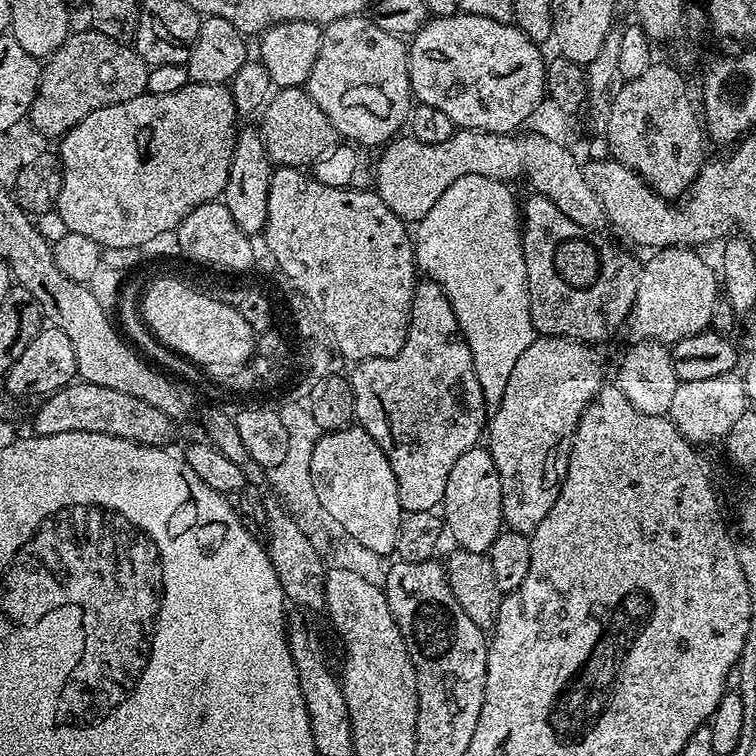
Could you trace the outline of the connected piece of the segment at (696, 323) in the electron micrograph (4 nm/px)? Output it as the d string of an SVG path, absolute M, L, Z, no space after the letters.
M691 247L662 248L638 268L638 290L634 294L632 313L628 315L627 331L636 335L637 341L654 340L669 346L677 340L705 331L716 312L718 276Z

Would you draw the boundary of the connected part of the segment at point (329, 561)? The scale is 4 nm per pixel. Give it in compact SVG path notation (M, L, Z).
M292 398L279 407L280 417L285 423L286 434L290 437L286 458L277 467L267 469L266 480L271 488L287 504L287 510L298 522L302 534L310 539L310 546L314 547L322 558L326 570L349 570L361 575L366 582L383 587L393 566L393 559L386 555L376 554L361 543L350 542L348 535L340 523L322 509L318 494L314 491L314 482L310 476L310 461L313 450L319 440L322 430L318 427L313 416L313 406L306 400Z

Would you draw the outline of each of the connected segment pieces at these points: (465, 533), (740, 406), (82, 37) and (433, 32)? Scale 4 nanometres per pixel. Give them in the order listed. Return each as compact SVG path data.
M477 446L466 450L454 467L450 469L450 478L446 478L446 494L442 505L442 519L446 525L447 535L452 535L452 544L458 548L487 553L488 547L498 538L504 528L502 518L502 482L498 482L498 466L494 466L494 458L489 454L487 447Z
M731 371L718 374L718 378L705 378L699 382L679 381L674 390L674 402L670 402L668 416L693 446L701 446L700 444L708 444L711 440L723 441L730 426L734 426L734 421L743 412L749 411L749 408L750 401L743 375Z
M95 30L73 31L62 46L43 61L40 85L30 113L30 121L42 135L59 138L82 122L86 114L102 110L102 106L130 102L130 98L138 98L148 91L146 78L150 66L131 43L124 42Z
M467 14L437 16L423 24L408 44L408 73L413 97L421 104L442 110L442 114L446 114L446 118L450 118L457 129L515 133L529 123L540 100L546 96L546 56L540 52L543 52L541 45L526 38L526 34L522 34L515 23Z

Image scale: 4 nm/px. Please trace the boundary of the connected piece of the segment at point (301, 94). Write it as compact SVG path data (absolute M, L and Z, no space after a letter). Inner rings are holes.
M304 88L279 89L264 105L259 120L258 131L264 139L264 150L276 166L307 169L329 155L333 151L332 143L338 140L337 130L330 118L322 114L322 106L318 106Z

